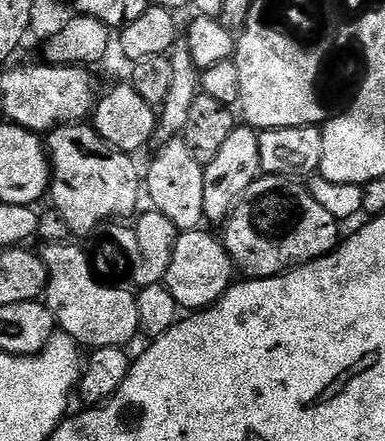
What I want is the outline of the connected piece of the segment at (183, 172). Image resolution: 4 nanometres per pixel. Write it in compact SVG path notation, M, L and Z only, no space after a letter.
M182 137L174 138L169 144L158 147L154 151L155 159L145 166L145 194L151 197L150 205L161 216L168 218L177 229L182 232L185 230L197 230L205 222L205 176L203 175L203 166L197 164L193 157L193 152L189 152L189 144L185 144Z

